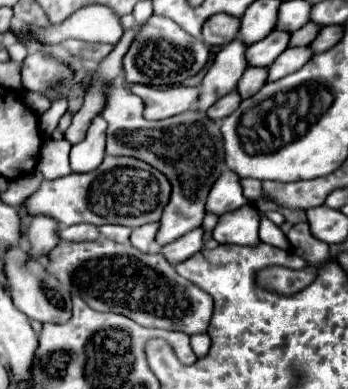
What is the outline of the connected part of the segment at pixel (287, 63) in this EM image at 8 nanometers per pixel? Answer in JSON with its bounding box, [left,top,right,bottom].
[268,46,312,82]

